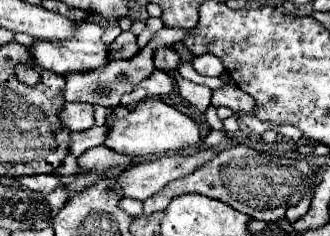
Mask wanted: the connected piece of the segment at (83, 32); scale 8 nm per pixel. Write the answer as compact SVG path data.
M77 22L75 36L71 36L67 40L57 40L57 42L33 40L33 44L29 46L29 54L31 54L31 58L39 66L43 66L47 70L53 70L57 74L95 70L95 68L105 66L109 62L109 58L107 58L107 46L101 42L101 34L103 34L103 28L99 24L93 24L93 22Z

